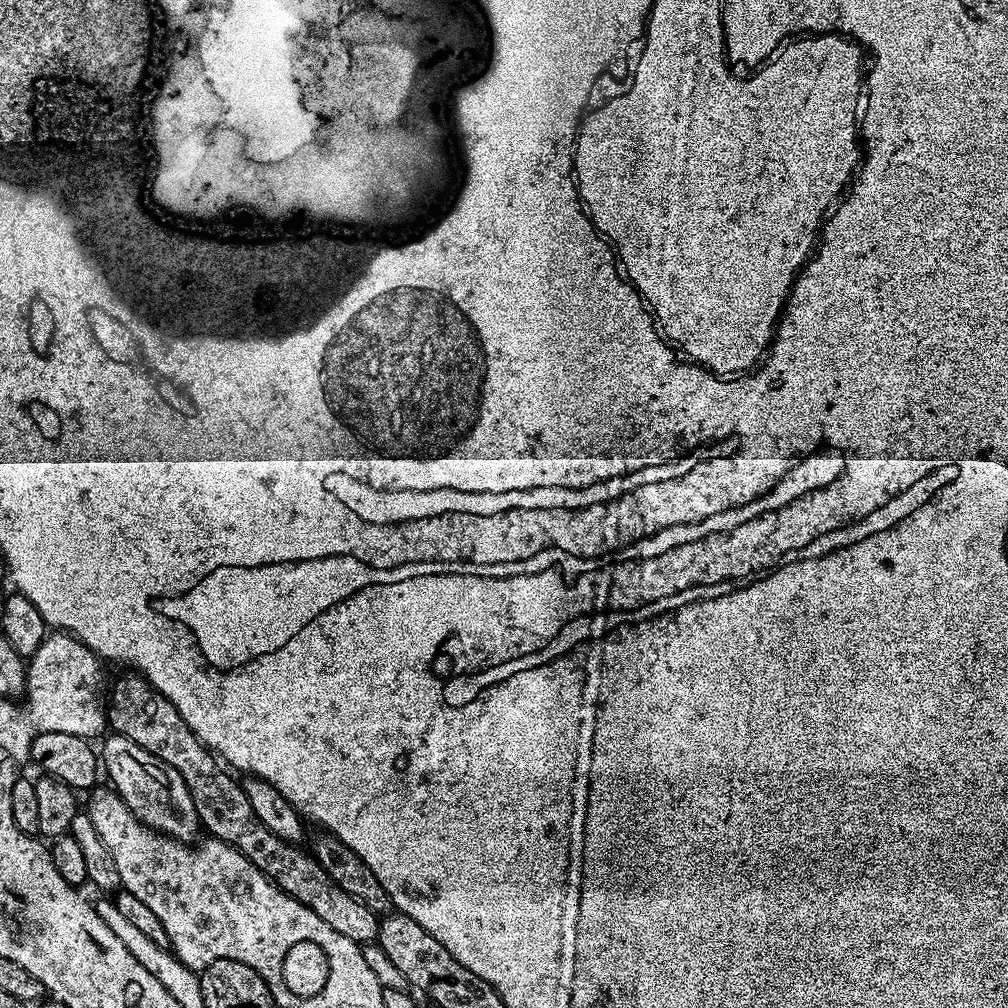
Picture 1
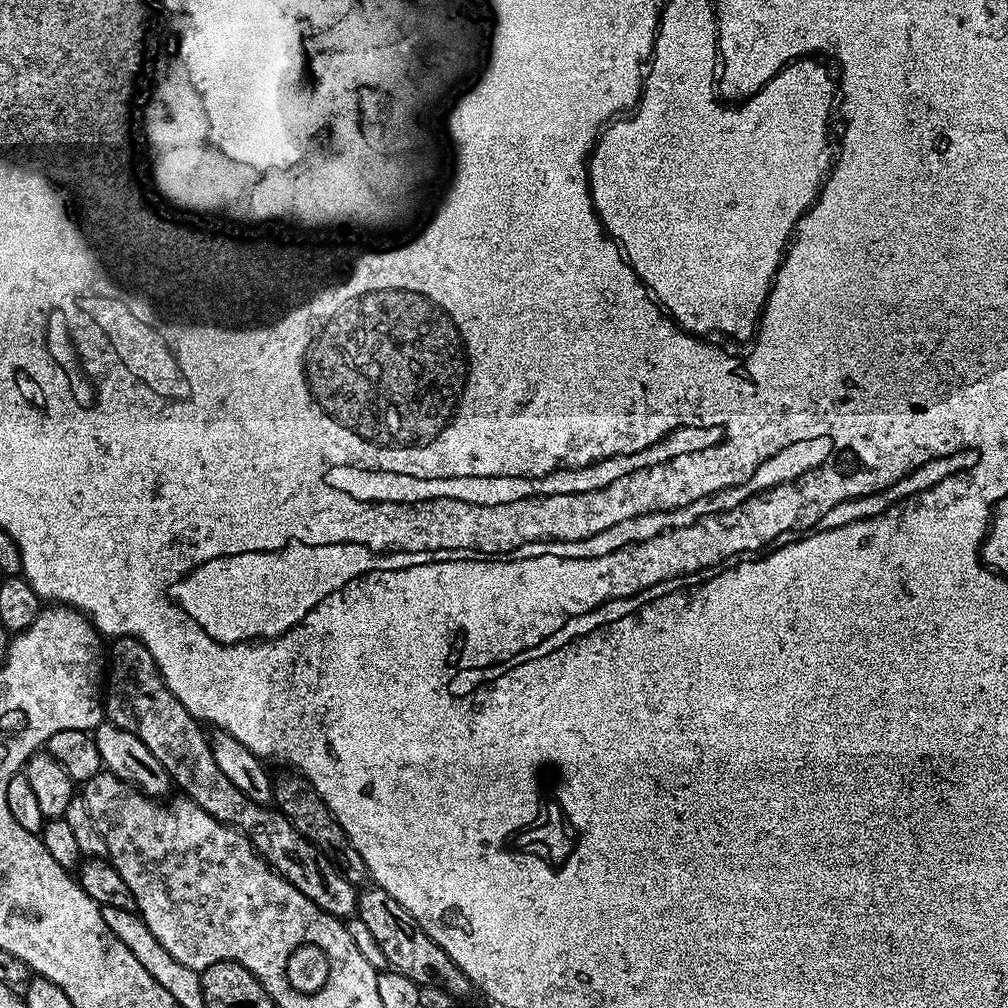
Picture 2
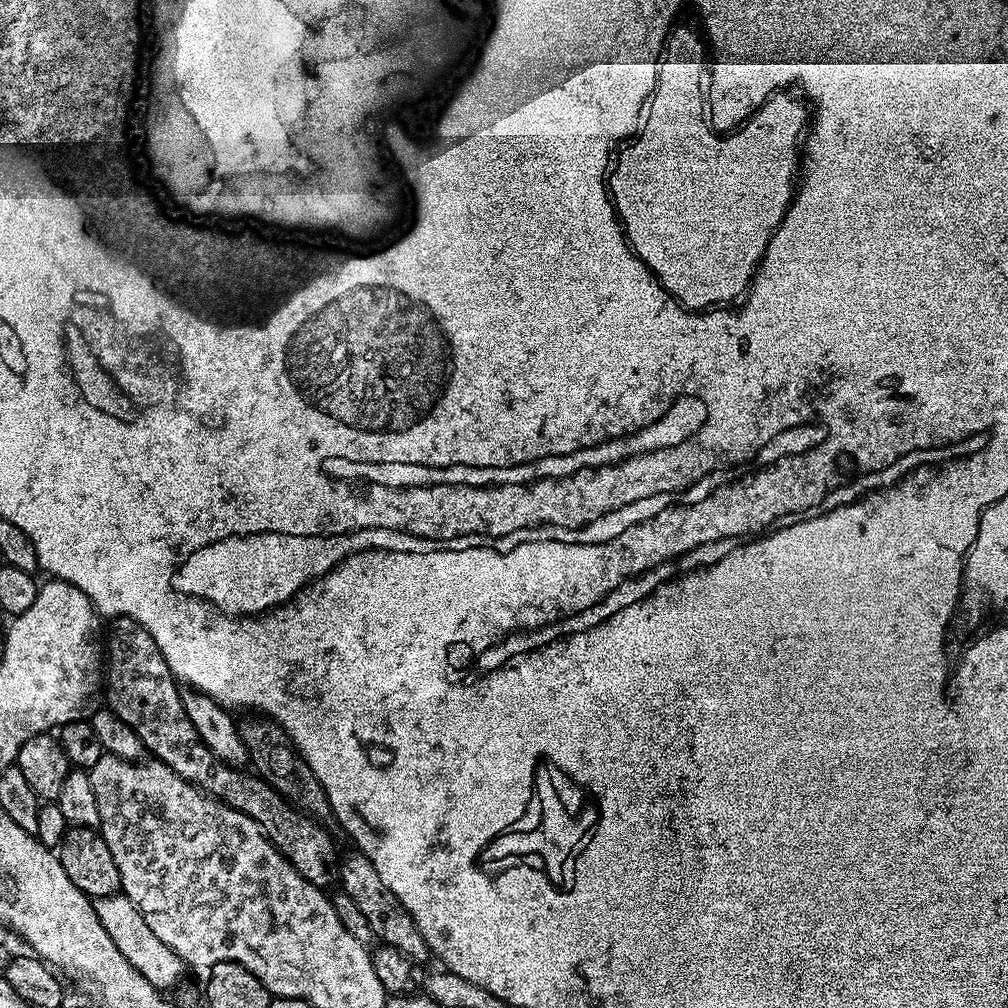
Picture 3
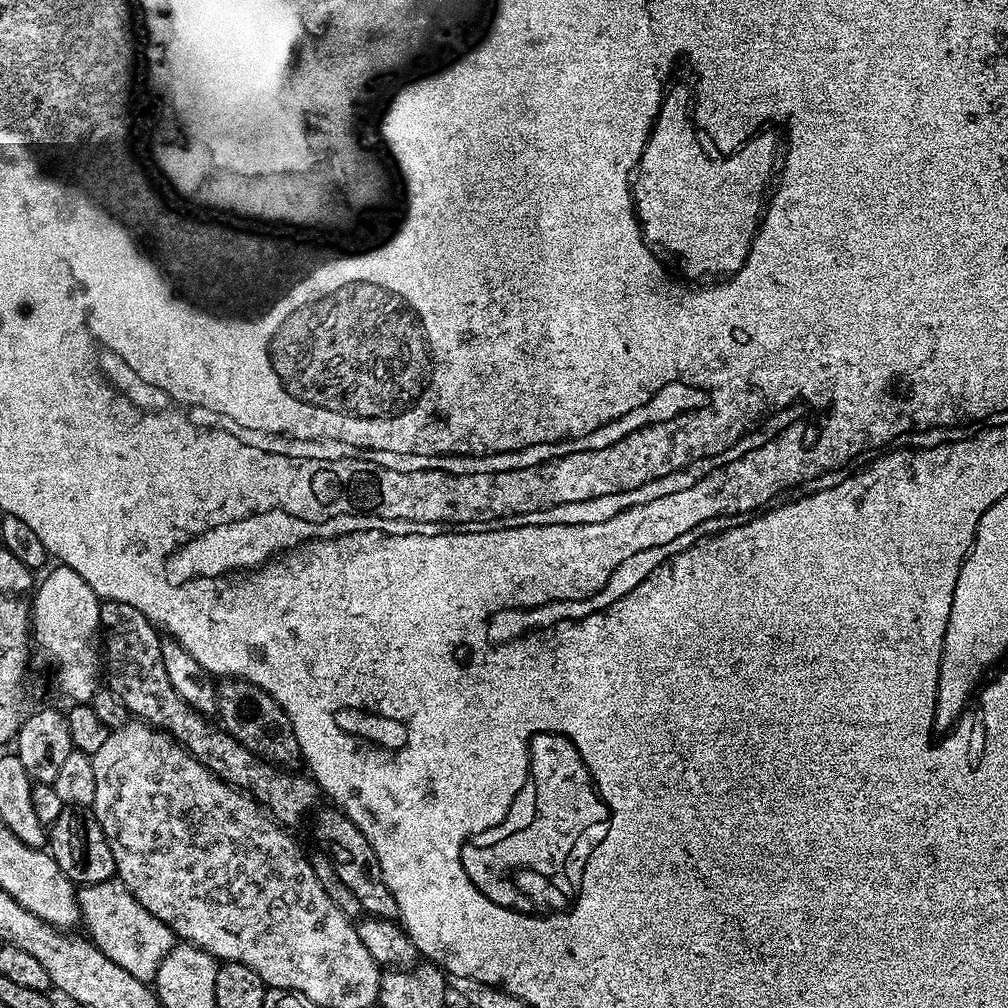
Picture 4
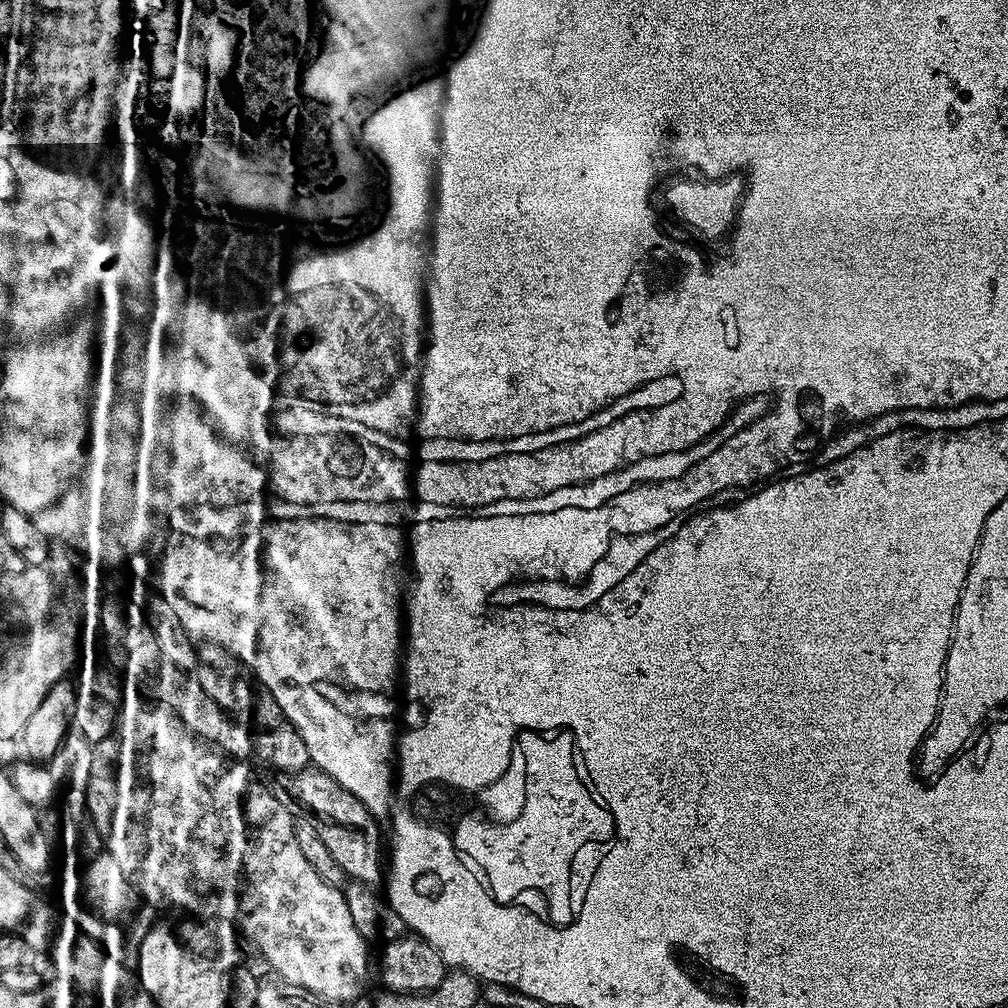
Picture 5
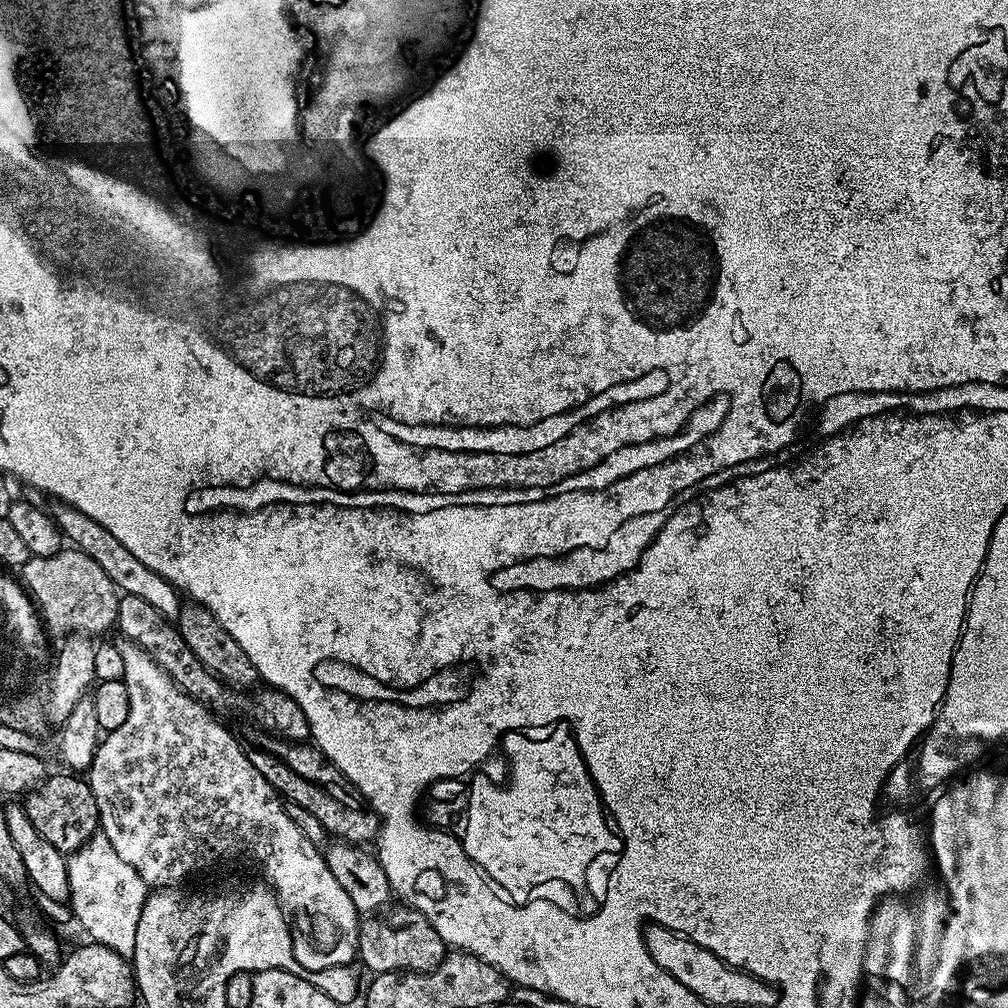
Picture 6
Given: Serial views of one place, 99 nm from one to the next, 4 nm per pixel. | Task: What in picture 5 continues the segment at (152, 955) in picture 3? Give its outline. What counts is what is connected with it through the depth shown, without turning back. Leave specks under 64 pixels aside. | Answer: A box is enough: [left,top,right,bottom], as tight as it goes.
[59,854,149,966]

